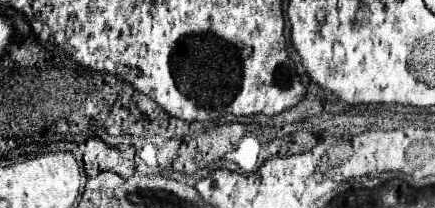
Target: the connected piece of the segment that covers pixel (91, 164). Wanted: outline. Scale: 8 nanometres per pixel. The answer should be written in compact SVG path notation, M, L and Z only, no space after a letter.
M88 138L86 140L86 150L84 150L84 168L86 174L92 178L104 170L114 170L120 158L126 158L130 154L130 158L134 158L136 150L130 144L128 148L120 150L114 146L104 144L100 138Z

